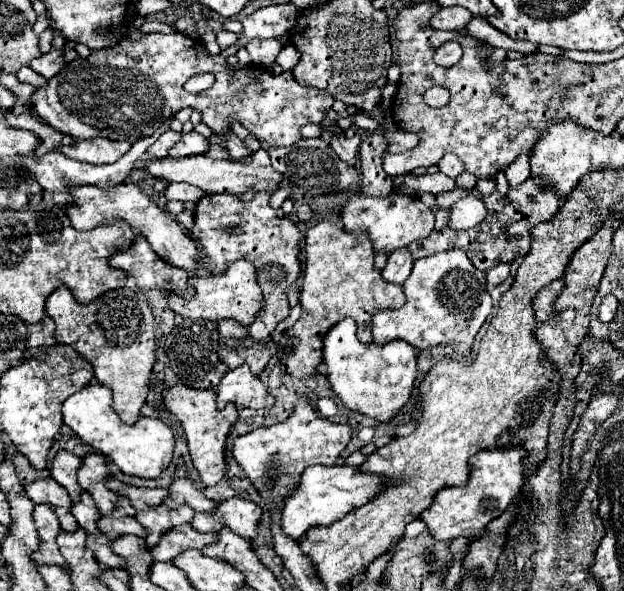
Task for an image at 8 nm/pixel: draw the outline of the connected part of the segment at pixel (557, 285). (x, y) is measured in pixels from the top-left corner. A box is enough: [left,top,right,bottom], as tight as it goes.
[535,279,565,323]

